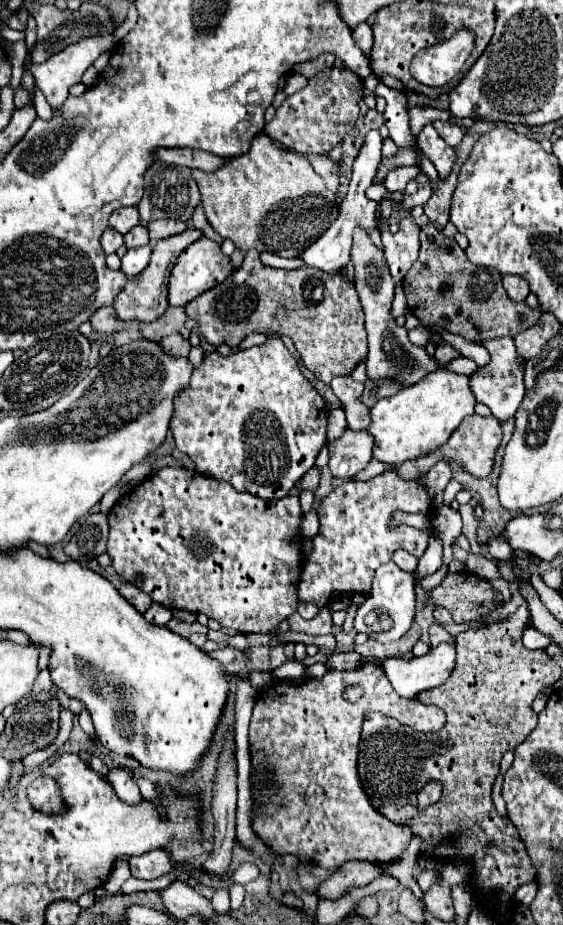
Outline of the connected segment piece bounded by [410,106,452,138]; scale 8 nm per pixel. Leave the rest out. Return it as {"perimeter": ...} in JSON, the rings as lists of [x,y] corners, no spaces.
{"perimeter":[[[414,106],[410,108],[410,132],[416,138],[418,130],[426,124],[426,122],[434,122],[434,120],[450,120],[450,110],[438,110],[438,108],[430,108],[430,106]]]}

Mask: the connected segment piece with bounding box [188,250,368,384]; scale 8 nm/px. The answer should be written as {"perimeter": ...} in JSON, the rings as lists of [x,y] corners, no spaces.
{"perimeter":[[[250,250],[240,268],[236,268],[222,284],[202,292],[188,304],[188,318],[196,320],[196,330],[212,344],[228,344],[236,348],[248,334],[252,332],[282,332],[292,338],[298,348],[298,354],[306,368],[330,384],[334,376],[350,374],[362,360],[368,356],[368,342],[364,330],[364,312],[358,302],[358,294],[354,286],[342,272],[328,274],[318,268],[296,268],[296,270],[278,270],[264,266],[258,258],[256,250]]]}

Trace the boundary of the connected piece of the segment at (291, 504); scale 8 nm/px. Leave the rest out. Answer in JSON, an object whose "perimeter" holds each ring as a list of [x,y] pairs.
{"perimeter":[[[162,468],[148,480],[144,480],[140,486],[130,490],[126,496],[114,504],[114,508],[108,514],[108,524],[110,524],[110,536],[108,536],[108,554],[112,556],[112,566],[114,570],[132,584],[138,584],[144,592],[152,596],[154,602],[170,608],[170,610],[188,610],[188,612],[202,612],[208,618],[214,618],[220,622],[220,626],[236,630],[240,634],[272,634],[278,630],[280,622],[286,620],[290,614],[296,612],[298,608],[298,580],[302,574],[304,566],[304,552],[302,552],[302,534],[300,534],[300,522],[302,522],[302,510],[300,510],[300,498],[296,494],[290,494],[280,500],[262,500],[256,498],[248,492],[238,492],[234,486],[228,482],[208,478],[196,470],[186,470],[186,468]]]}

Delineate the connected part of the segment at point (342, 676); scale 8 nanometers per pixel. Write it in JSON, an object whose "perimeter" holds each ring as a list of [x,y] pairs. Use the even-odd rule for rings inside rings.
{"perimeter":[[[366,662],[352,672],[328,670],[322,680],[308,678],[304,684],[290,684],[278,680],[268,686],[256,700],[250,720],[250,746],[252,746],[252,764],[260,768],[268,764],[272,768],[272,778],[276,780],[274,792],[268,790],[266,794],[258,794],[258,806],[252,812],[252,828],[254,832],[274,850],[280,854],[294,854],[300,858],[302,864],[310,866],[342,866],[348,860],[368,860],[368,862],[392,862],[400,856],[402,850],[412,840],[408,826],[392,824],[380,812],[376,812],[366,800],[366,792],[358,782],[358,742],[362,730],[362,716],[364,712],[382,712],[390,718],[396,718],[400,724],[406,724],[420,732],[434,732],[440,730],[446,722],[446,714],[438,706],[426,706],[414,700],[406,700],[398,696],[398,692],[390,686],[390,680],[382,668],[382,664]],[[360,684],[364,690],[364,698],[356,704],[350,704],[342,698],[344,686]]]}

